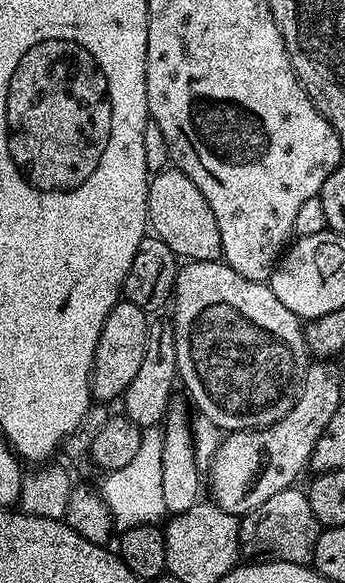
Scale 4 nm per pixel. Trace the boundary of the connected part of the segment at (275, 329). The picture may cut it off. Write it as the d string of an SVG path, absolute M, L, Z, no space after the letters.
M223 260L190 261L179 266L176 275L176 288L170 305L171 308L176 308L170 314L174 343L176 344L176 372L182 385L188 388L188 393L192 396L191 404L193 406L196 404L200 408L199 416L212 420L221 431L264 429L267 425L281 421L296 406L300 396L300 387L304 384L304 376L310 364L308 338L304 335L304 325L301 319L296 317L294 311L288 310L285 304L274 295L274 291L268 283L254 279L242 279L242 275L238 275L238 271L225 265Z

